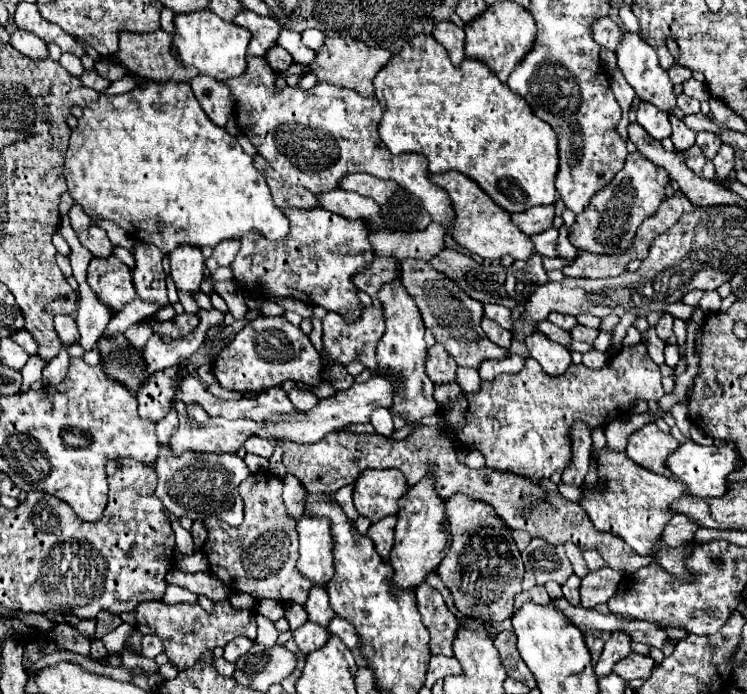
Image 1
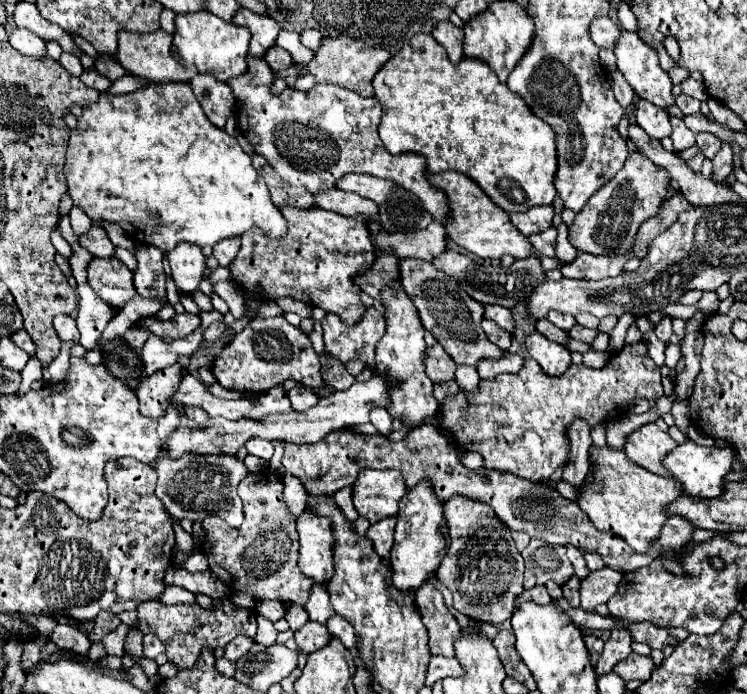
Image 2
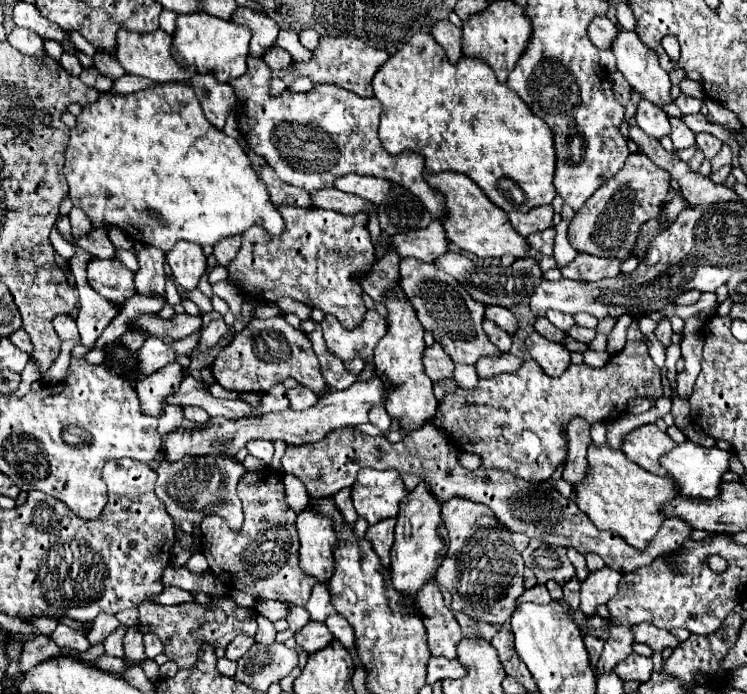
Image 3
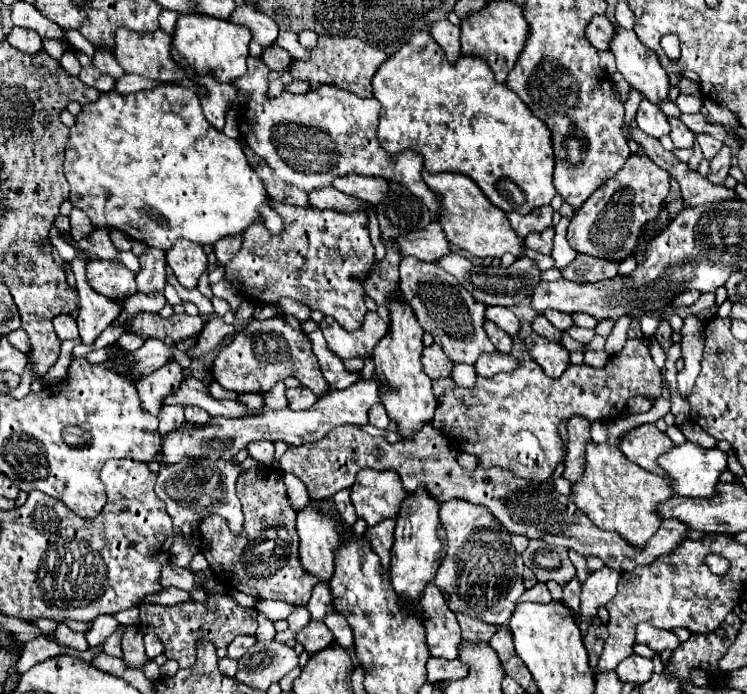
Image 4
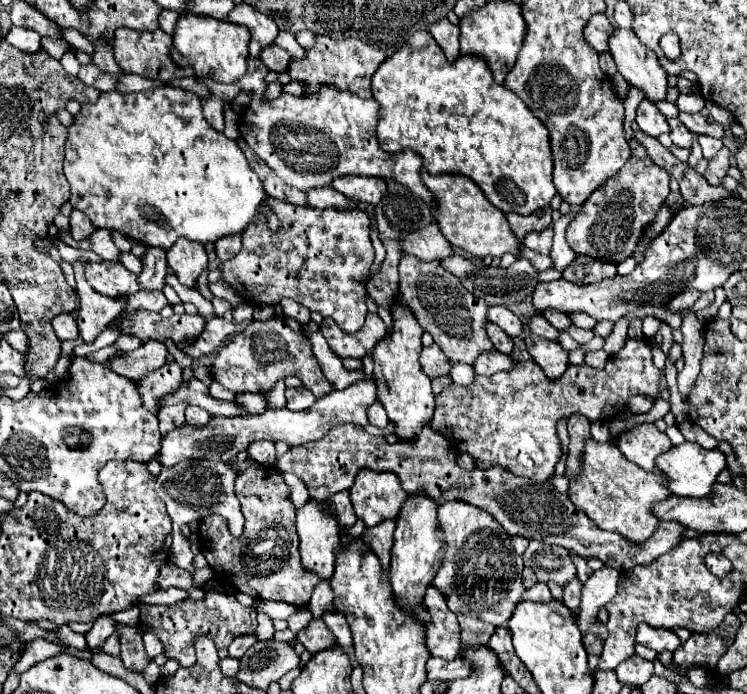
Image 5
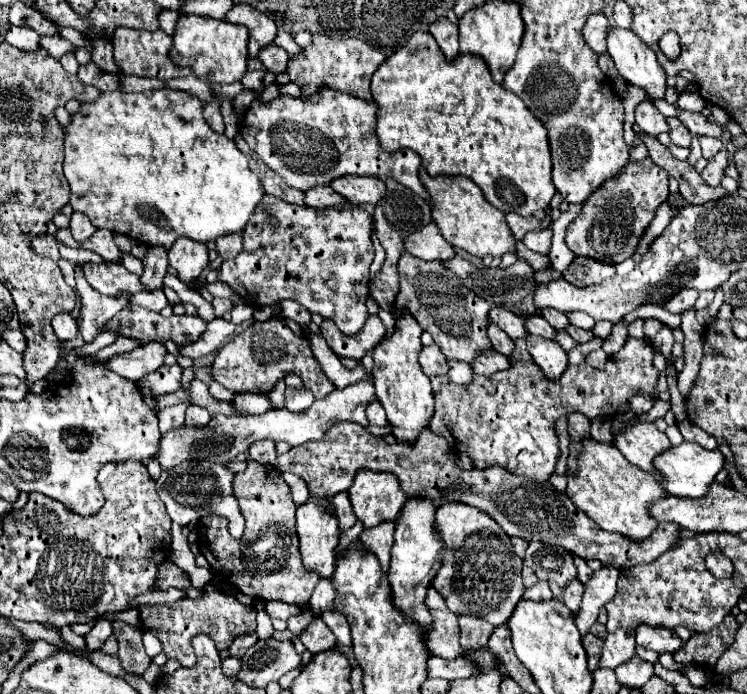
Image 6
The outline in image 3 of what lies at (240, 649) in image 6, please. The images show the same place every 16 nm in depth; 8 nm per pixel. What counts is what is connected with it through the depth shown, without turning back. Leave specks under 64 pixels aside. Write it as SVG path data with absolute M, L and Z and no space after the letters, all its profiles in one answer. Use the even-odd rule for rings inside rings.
M236 636L228 646L226 646L226 658L228 660L238 660L240 656L244 656L250 646L254 644L254 638L250 636Z

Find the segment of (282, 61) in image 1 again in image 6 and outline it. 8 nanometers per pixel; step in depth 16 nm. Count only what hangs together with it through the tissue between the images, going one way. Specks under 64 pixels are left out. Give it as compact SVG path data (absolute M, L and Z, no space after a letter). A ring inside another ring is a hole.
M270 44L270 46L260 50L258 60L268 68L268 72L276 72L278 74L278 72L286 72L290 54L284 48L278 48L276 44Z

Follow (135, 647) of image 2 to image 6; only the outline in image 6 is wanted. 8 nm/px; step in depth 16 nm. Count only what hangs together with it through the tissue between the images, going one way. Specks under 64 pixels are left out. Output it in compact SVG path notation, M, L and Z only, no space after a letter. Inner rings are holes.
M116 622L114 626L116 626L114 636L118 638L118 644L120 644L118 658L122 662L122 668L126 672L142 674L146 666L150 664L150 656L146 654L144 644L142 644L142 632L124 622Z

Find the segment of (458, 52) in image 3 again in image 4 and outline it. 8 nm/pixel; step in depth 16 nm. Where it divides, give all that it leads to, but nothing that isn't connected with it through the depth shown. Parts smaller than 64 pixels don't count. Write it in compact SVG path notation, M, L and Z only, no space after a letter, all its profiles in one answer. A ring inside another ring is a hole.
M440 20L432 24L430 34L444 48L448 62L456 62L460 58L460 28L458 26L454 26L450 20Z

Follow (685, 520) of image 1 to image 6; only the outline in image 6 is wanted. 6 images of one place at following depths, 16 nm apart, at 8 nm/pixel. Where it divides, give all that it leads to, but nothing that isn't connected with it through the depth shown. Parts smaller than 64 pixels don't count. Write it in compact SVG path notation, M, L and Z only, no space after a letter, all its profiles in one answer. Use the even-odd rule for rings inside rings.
M342 422L342 424L336 424L334 428L330 428L322 440L294 446L286 454L278 456L276 468L282 472L292 472L292 474L300 476L308 484L310 496L314 496L314 498L332 498L334 494L348 490L360 468L368 468L374 472L392 472L398 476L400 486L406 492L406 496L420 496L422 494L424 498L430 498L436 506L442 506L444 502L456 502L456 500L464 502L464 504L472 504L472 506L488 512L504 528L504 532L508 532L508 536L522 536L526 540L540 540L540 542L546 542L552 546L562 546L568 552L574 552L576 556L582 556L586 560L598 558L604 566L614 566L618 570L632 568L632 564L646 564L646 562L656 560L656 556L668 552L670 548L674 548L678 544L680 532L684 530L684 528L676 528L676 524L664 522L664 524L658 524L658 528L652 532L652 536L648 540L644 540L642 544L626 540L624 536L614 534L614 532L604 532L604 530L596 528L596 524L592 524L592 520L588 520L588 516L584 516L584 512L580 512L572 504L572 500L568 500L566 494L558 492L550 482L534 482L524 476L514 476L512 472L508 472L500 466L490 466L486 470L478 470L478 468L462 470L456 464L456 450L448 448L448 442L442 436L432 434L430 428L424 428L420 432L418 440L412 444L406 444L406 442L388 444L388 442L384 442L382 436L370 436L358 424Z

